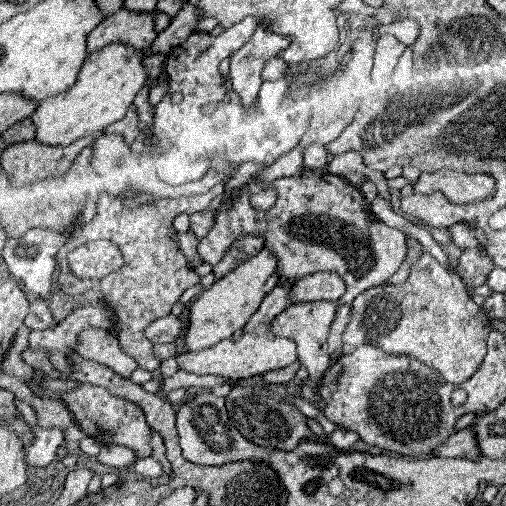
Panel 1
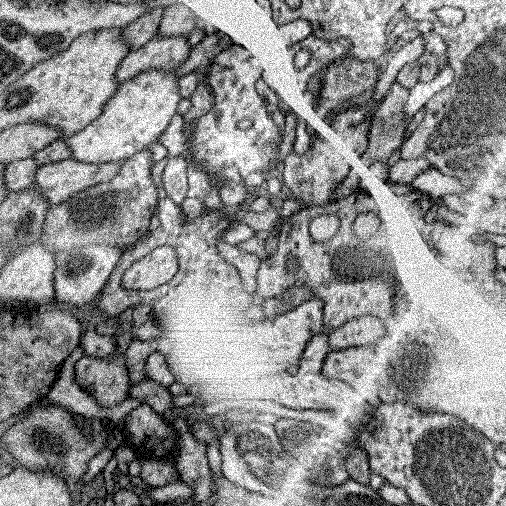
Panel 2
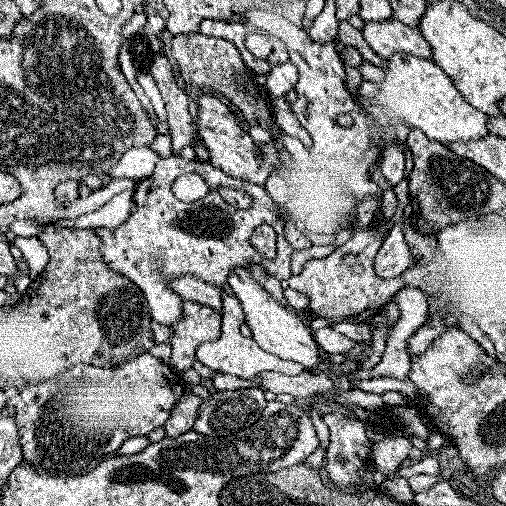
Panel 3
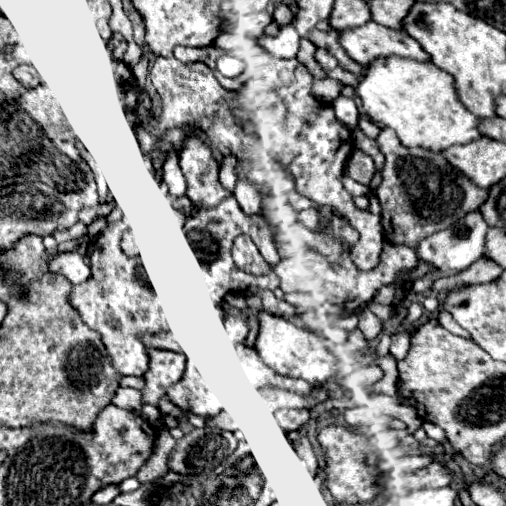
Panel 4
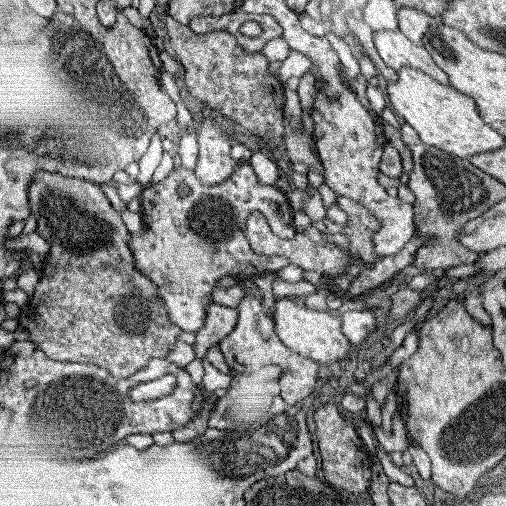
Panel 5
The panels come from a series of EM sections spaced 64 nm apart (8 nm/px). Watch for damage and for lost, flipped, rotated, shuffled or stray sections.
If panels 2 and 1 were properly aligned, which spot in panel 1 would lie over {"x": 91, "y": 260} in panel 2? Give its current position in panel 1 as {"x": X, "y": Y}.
{"x": 35, "y": 244}

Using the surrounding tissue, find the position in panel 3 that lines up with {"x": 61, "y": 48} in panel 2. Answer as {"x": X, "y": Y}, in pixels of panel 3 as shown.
{"x": 471, "y": 5}

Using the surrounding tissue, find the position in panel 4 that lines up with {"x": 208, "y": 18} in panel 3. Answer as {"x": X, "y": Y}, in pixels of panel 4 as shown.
{"x": 185, "y": 47}

